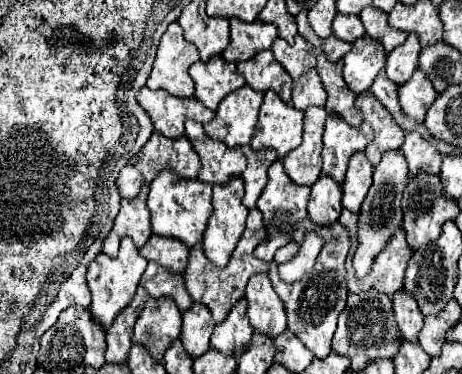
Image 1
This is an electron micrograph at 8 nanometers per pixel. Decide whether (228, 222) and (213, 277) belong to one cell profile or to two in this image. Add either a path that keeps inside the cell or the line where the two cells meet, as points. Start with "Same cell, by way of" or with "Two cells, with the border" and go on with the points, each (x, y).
Two cells, with the border (202, 243), (203, 252), (217, 268), (223, 269), (227, 267), (231, 254), (235, 251), (241, 239), (249, 210)

